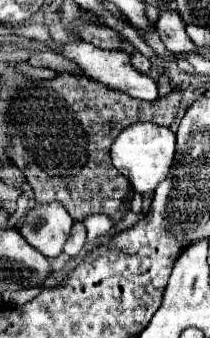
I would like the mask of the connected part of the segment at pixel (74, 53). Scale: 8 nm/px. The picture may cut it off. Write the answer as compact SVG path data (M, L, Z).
M78 42L78 44L66 44L60 48L64 52L64 56L68 56L68 60L76 62L80 66L80 70L90 78L100 82L102 86L116 90L120 94L128 94L132 98L142 98L142 100L156 100L158 96L158 88L156 82L144 74L140 74L132 64L130 64L130 54L124 50L102 50L92 46L90 42Z

